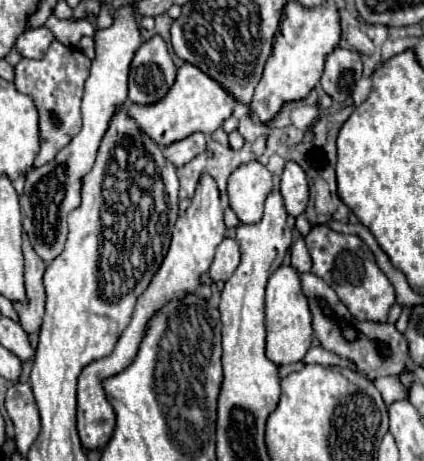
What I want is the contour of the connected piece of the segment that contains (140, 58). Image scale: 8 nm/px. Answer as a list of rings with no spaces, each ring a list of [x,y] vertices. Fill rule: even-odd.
[[[160,35],[144,41],[132,63],[128,75],[128,99],[132,103],[154,103],[162,99],[172,87],[176,67],[168,55],[166,43]]]

